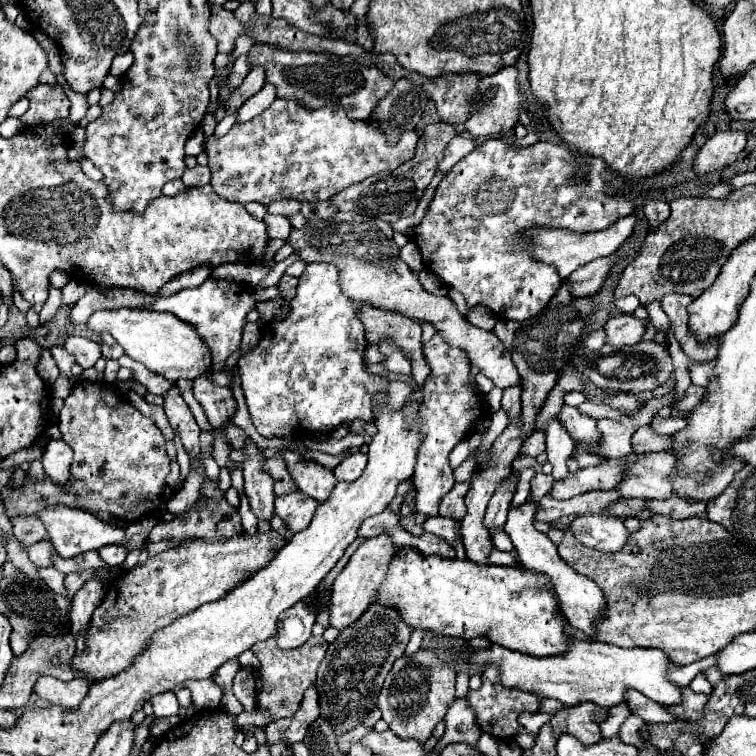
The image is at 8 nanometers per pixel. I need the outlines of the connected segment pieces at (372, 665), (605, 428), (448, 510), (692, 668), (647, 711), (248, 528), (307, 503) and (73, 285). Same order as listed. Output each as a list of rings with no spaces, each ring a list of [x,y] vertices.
[[[372,603],[356,625],[344,629],[328,647],[328,653],[318,669],[316,689],[320,693],[320,715],[328,719],[338,735],[360,725],[366,715],[376,709],[376,699],[382,683],[394,661],[404,655],[412,631],[406,629],[402,617],[388,607]]]
[[[670,391],[668,395],[664,395],[660,399],[650,399],[640,409],[640,413],[622,415],[620,421],[616,421],[616,419],[598,419],[598,429],[602,431],[600,455],[608,457],[608,459],[618,459],[618,457],[626,457],[628,453],[632,453],[630,437],[634,435],[634,431],[642,425],[650,425],[652,417],[658,413],[658,409],[670,407],[674,397],[676,397],[676,391]]]
[[[456,483],[452,487],[452,491],[442,499],[440,503],[440,515],[442,517],[450,517],[450,519],[462,519],[466,515],[464,511],[464,497],[468,491],[470,483]]]
[[[711,655],[704,659],[690,663],[686,667],[674,667],[668,671],[668,681],[686,687],[698,673],[716,665],[716,655]]]
[[[628,689],[624,693],[624,701],[628,703],[628,711],[642,717],[646,723],[668,723],[676,721],[662,705],[656,705],[656,701],[648,701],[642,693],[636,693],[636,689]]]
[[[240,493],[240,517],[242,517],[242,525],[244,525],[244,533],[248,537],[254,537],[258,533],[258,517],[252,513],[250,505],[248,505],[248,497],[244,493]]]
[[[294,491],[284,497],[276,497],[276,515],[284,521],[284,525],[292,533],[302,531],[310,525],[316,507],[318,503],[312,501],[312,497],[304,495],[302,491]]]
[[[70,279],[68,285],[62,287],[62,301],[64,301],[64,305],[74,307],[78,303],[78,299],[84,297],[84,293],[86,293],[86,285],[76,279]]]

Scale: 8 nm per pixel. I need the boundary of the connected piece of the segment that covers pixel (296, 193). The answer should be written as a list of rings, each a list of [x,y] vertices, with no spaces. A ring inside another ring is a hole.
[[[276,99],[262,115],[254,117],[248,123],[236,123],[228,135],[208,139],[208,167],[212,171],[212,189],[226,201],[250,203],[258,201],[270,205],[280,199],[298,199],[298,201],[326,201],[344,187],[364,181],[370,175],[382,171],[394,171],[404,161],[412,159],[416,149],[416,133],[404,133],[398,145],[390,147],[386,135],[366,121],[352,121],[346,117],[340,105],[328,105],[324,109],[304,109],[296,101]]]

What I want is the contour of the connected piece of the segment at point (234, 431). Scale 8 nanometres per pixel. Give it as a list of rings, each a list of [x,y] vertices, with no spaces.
[[[234,423],[224,425],[224,433],[226,433],[226,437],[230,439],[230,443],[232,443],[232,445],[236,445],[238,449],[242,449],[242,447],[244,447],[244,443],[248,441],[248,435],[246,435],[240,427],[236,427]]]

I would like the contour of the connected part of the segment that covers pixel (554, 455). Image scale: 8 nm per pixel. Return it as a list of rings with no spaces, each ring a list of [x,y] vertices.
[[[552,419],[546,429],[546,453],[548,461],[554,467],[552,471],[554,479],[564,479],[568,475],[566,461],[572,455],[572,451],[574,451],[574,441],[568,437],[564,427],[556,419]]]

